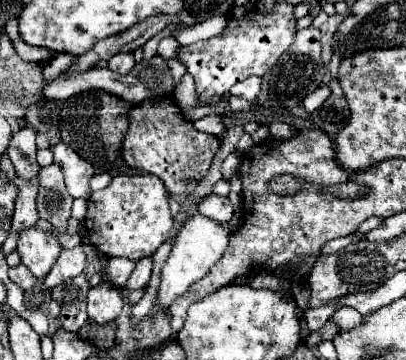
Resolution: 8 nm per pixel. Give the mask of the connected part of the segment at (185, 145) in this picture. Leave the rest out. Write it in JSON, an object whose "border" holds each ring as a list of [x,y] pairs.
{"border":[[[158,97],[156,101],[144,101],[142,105],[132,107],[130,129],[122,143],[122,155],[130,167],[160,177],[172,195],[182,195],[188,181],[200,181],[208,173],[220,141],[196,131],[192,123],[182,119],[182,113],[174,103],[174,97]]]}

